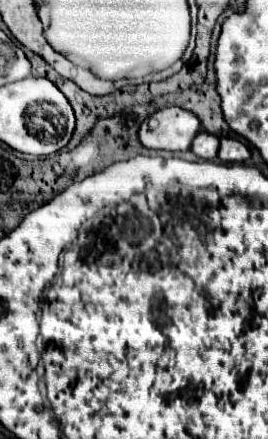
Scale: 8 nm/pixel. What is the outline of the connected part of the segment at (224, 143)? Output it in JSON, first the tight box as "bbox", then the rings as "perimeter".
{"bbox":[219,139,249,163],"perimeter":[[[221,139],[221,145],[219,145],[219,159],[225,161],[225,163],[243,163],[245,159],[249,159],[249,149],[247,145],[243,145],[241,141],[237,139]]]}

